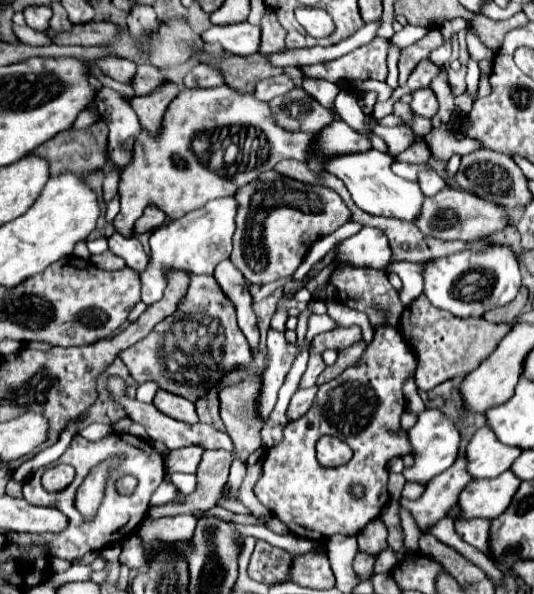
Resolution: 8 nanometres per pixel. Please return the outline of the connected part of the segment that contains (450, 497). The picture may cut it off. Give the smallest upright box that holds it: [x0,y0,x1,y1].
[400,456,472,532]

